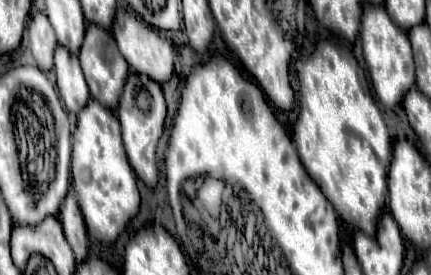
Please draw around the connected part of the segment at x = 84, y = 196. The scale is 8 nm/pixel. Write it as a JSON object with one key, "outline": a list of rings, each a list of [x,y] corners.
{"outline":[[[95,99],[77,113],[77,129],[71,139],[71,185],[87,235],[91,235],[99,245],[107,247],[115,243],[125,225],[139,213],[137,179],[123,149],[121,125],[115,113]]]}

